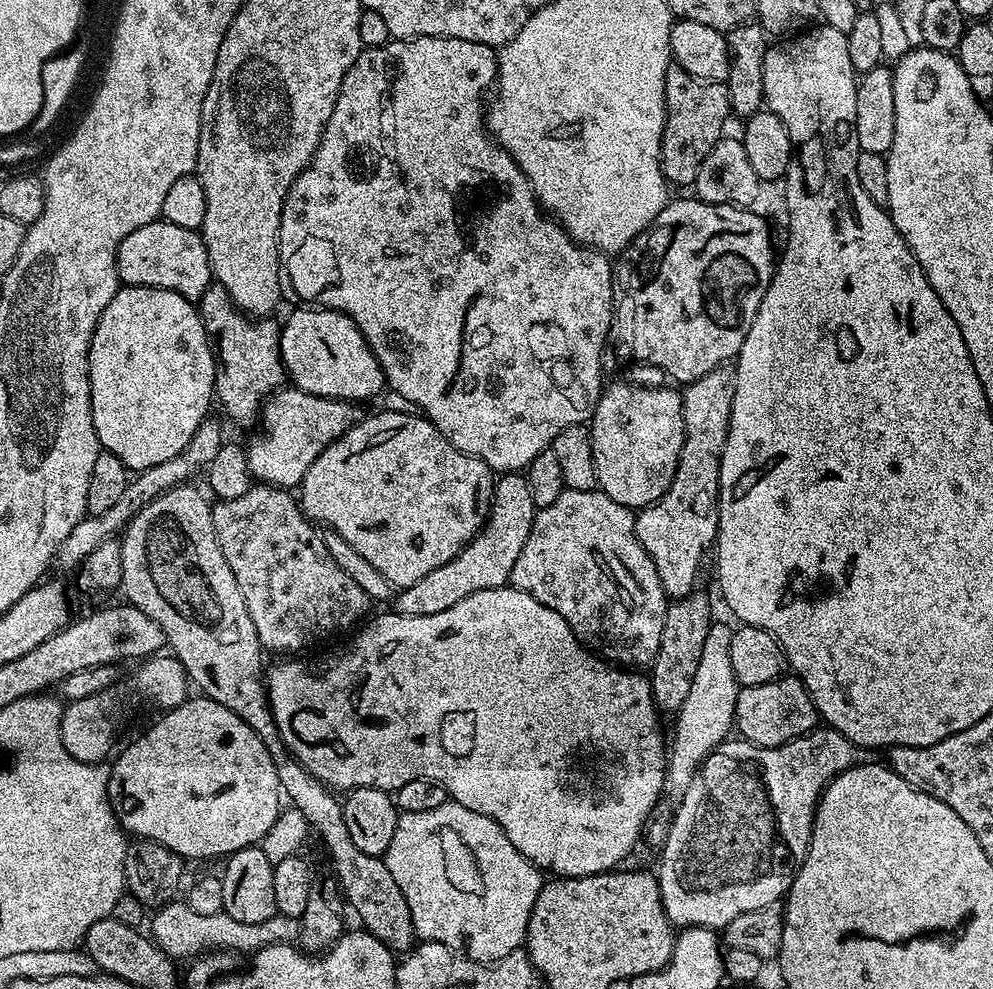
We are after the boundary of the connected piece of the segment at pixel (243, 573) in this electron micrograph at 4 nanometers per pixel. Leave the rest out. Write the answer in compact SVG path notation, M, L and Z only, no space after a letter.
M253 483L252 488L239 498L216 500L212 504L212 517L218 546L222 546L222 554L226 554L226 562L230 562L234 578L238 578L238 590L242 590L246 610L250 610L250 622L254 622L254 630L258 630L261 649L269 653L300 654L303 648L351 624L359 625L369 615L370 601L366 590L362 590L362 586L358 586L358 582L349 578L338 567L338 562L330 558L321 529L305 516L297 497L289 489Z

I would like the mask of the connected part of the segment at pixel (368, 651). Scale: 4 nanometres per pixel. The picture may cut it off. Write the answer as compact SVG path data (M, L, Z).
M511 586L478 590L478 594L462 598L462 602L450 606L450 610L442 610L442 614L403 616L388 610L381 616L374 616L359 629L361 632L349 642L348 648L329 660L284 658L281 664L273 668L271 665L267 669L268 701L274 722L293 760L297 760L315 780L320 780L332 790L374 787L392 794L398 786L414 782L414 778L438 782L455 803L498 822L506 838L514 842L514 850L521 852L525 860L541 870L549 868L552 874L560 878L610 872L629 859L624 846L624 832L634 836L645 835L646 825L656 811L656 805L661 803L666 779L666 736L660 733L661 713L647 675L636 670L625 670L597 656L581 644L562 614L550 610L550 606L542 606L538 598L530 598L530 594Z

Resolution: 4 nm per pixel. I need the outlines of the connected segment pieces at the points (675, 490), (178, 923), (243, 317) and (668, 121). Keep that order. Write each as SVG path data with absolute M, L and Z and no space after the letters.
M727 363L714 366L710 374L702 374L702 378L683 389L684 441L682 454L678 458L678 470L674 470L670 490L666 490L666 494L662 494L658 502L636 512L638 542L642 542L646 554L650 554L654 570L658 570L658 582L662 582L662 590L669 598L689 596L694 591L697 587L696 579L700 576L700 567L704 564L704 555L707 552L709 555L716 542L716 532L720 528L720 463L722 450L728 441L735 385L735 367Z
M183 900L169 901L155 912L157 914L152 920L150 935L156 947L173 960L194 958L209 951L251 954L268 945L297 943L300 936L300 919L280 913L260 923L244 923L235 921L224 911L218 914L195 913Z
M215 282L205 288L198 307L216 358L215 399L234 423L255 425L264 401L286 380L280 357L281 325L272 318L253 318L241 312L230 294Z
M669 66L664 79L664 133L660 143L660 165L669 185L695 185L698 166L725 135L724 123L732 112L727 83L712 83L691 76L679 66Z

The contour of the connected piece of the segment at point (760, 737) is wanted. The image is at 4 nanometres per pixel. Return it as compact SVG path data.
M781 674L765 684L741 687L736 699L735 731L759 748L782 746L794 738L806 735L817 724L818 713L814 702L804 683L795 674Z

